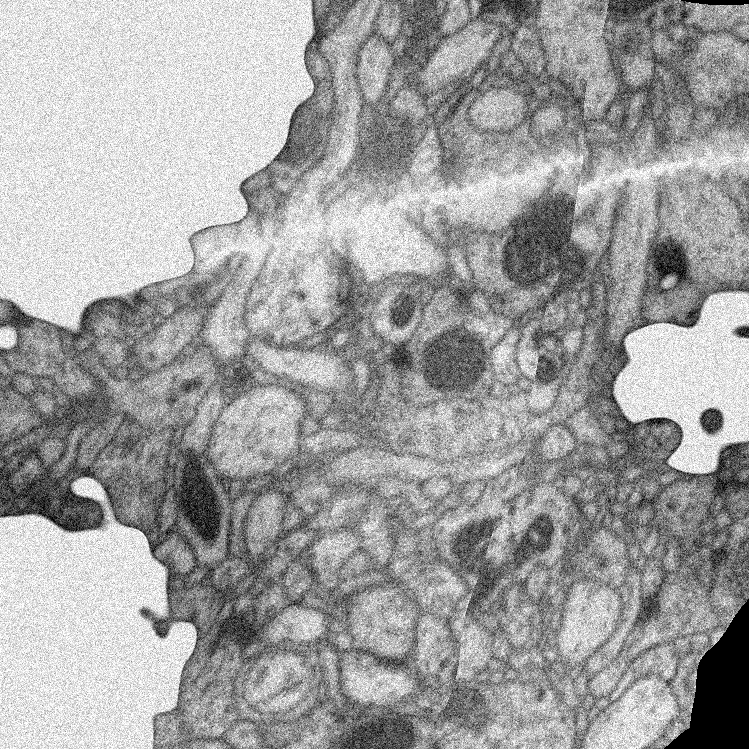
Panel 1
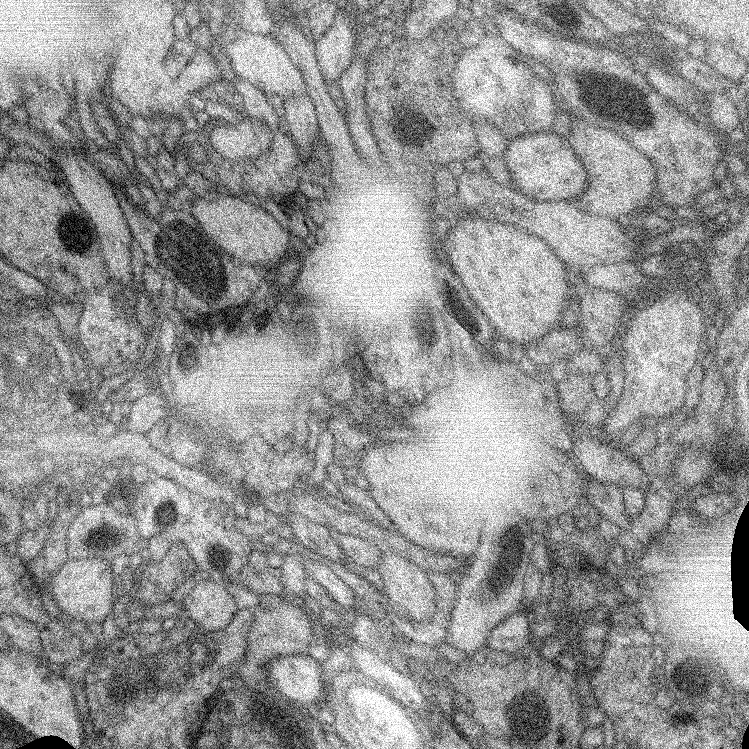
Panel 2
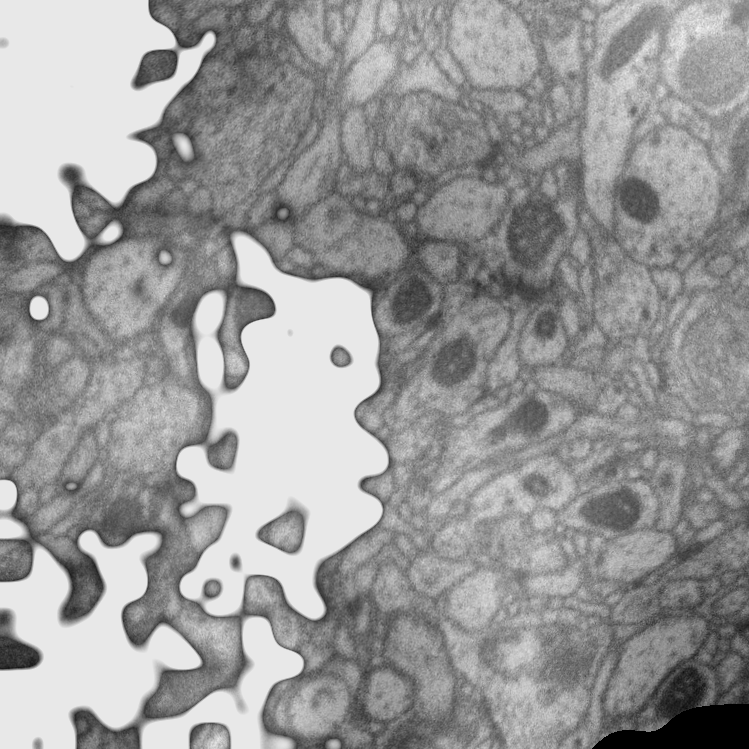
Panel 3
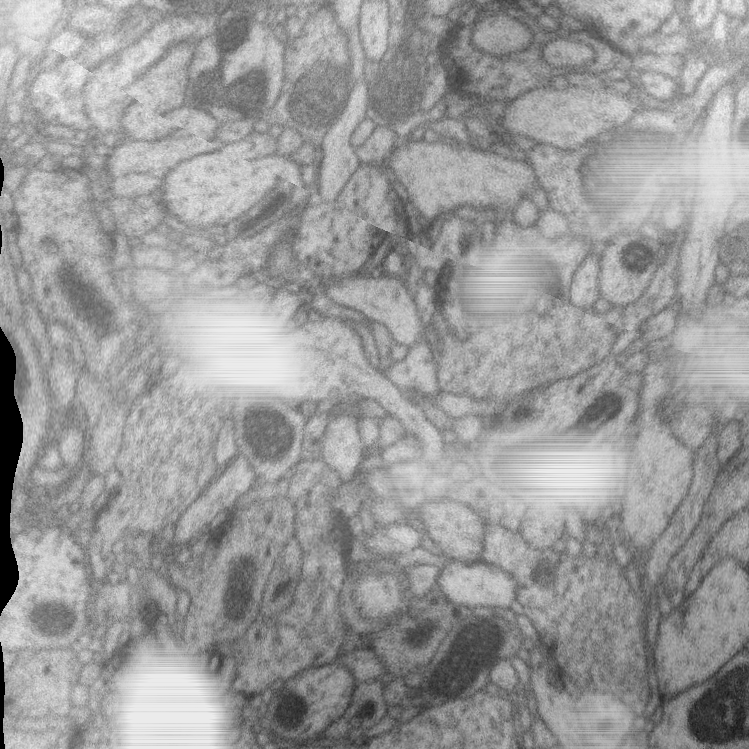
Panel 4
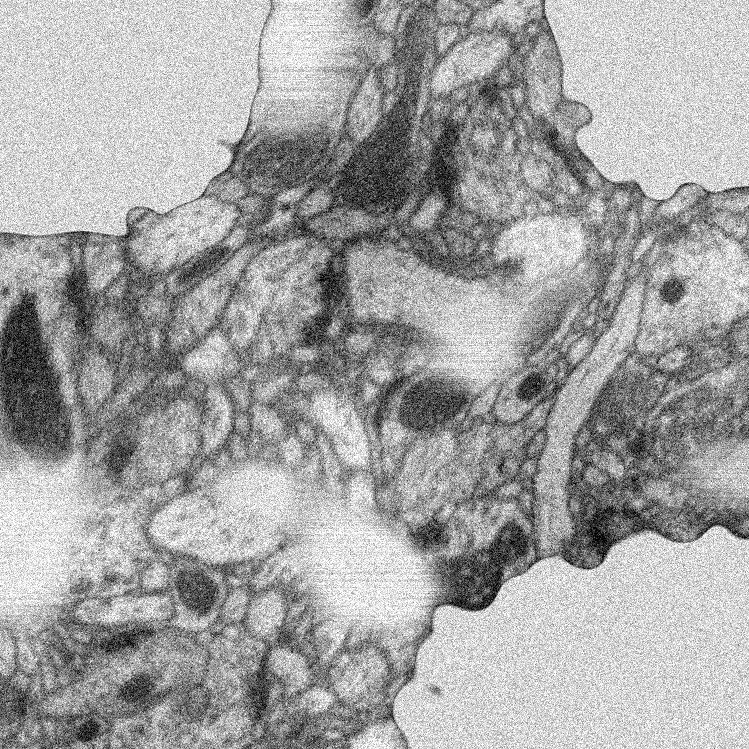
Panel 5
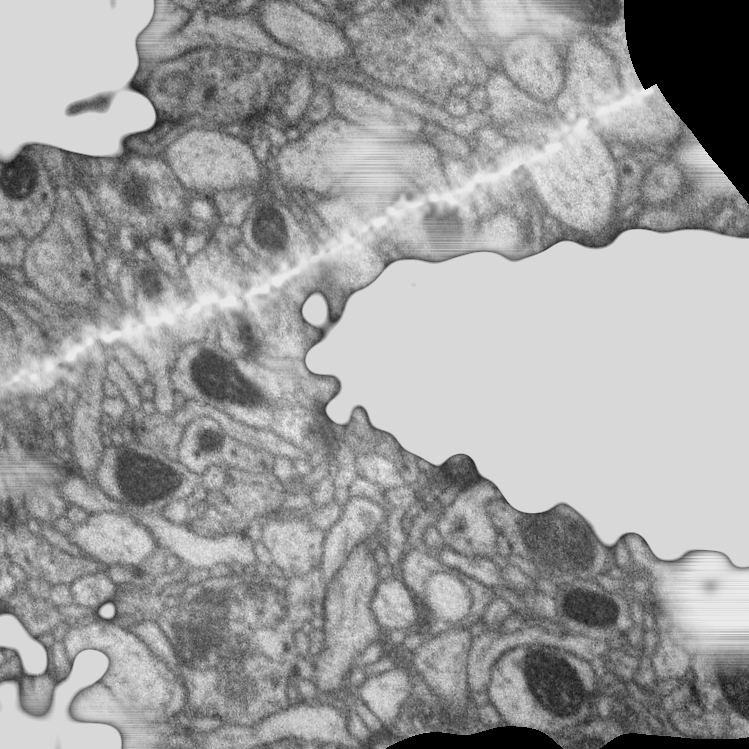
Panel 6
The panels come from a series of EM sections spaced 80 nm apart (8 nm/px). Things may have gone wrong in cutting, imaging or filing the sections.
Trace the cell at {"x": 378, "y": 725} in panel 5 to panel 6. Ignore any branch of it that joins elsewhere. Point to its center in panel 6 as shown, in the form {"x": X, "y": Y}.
{"x": 392, "y": 606}

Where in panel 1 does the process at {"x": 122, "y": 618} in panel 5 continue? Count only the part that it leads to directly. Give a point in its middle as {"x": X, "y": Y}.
{"x": 173, "y": 556}

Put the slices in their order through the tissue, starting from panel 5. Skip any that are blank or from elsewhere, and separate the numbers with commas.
5, 4, 1, 2, 3, 6

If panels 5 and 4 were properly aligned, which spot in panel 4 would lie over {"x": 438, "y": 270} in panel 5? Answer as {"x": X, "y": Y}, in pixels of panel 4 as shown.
{"x": 464, "y": 151}

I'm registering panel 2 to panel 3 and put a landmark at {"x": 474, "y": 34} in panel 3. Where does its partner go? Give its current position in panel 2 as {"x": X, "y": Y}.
{"x": 150, "y": 29}

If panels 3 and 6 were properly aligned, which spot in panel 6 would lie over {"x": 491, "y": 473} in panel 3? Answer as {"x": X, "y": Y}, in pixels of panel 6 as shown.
{"x": 248, "y": 430}

